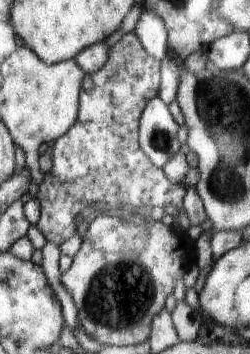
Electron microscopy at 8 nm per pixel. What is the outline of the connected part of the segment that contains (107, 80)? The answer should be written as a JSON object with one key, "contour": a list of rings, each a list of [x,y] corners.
{"contour":[[[135,31],[123,35],[110,48],[107,62],[98,71],[85,74],[78,96],[79,106],[75,124],[53,145],[53,168],[43,173],[43,183],[39,185],[37,195],[40,206],[40,219],[36,227],[46,242],[60,247],[65,241],[76,235],[77,215],[93,205],[107,203],[111,208],[124,207],[136,210],[140,207],[182,207],[187,187],[173,184],[166,174],[155,167],[138,145],[139,119],[145,105],[158,97],[160,88],[160,62],[147,54],[141,46]]]}

